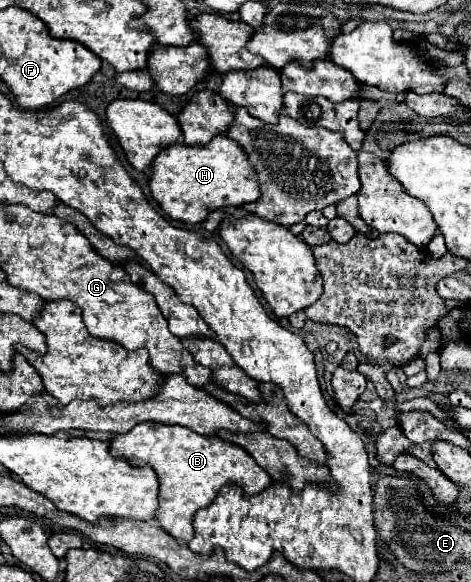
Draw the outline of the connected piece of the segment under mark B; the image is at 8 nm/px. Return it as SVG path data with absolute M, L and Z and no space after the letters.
M138 423L132 431L116 435L110 441L112 455L124 455L132 465L150 465L160 479L160 507L156 511L156 521L174 539L188 543L194 535L194 515L198 509L208 507L224 485L242 487L244 495L258 495L268 485L272 477L242 449L218 437L196 435L188 427L166 425L166 423Z

